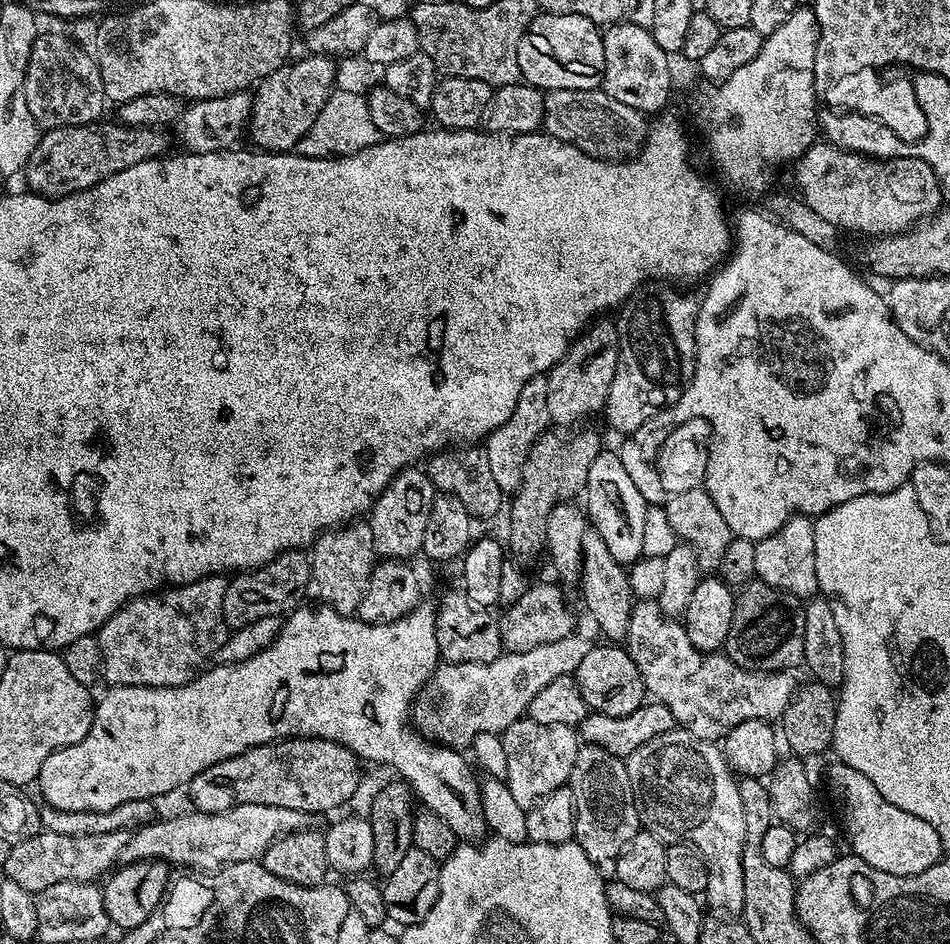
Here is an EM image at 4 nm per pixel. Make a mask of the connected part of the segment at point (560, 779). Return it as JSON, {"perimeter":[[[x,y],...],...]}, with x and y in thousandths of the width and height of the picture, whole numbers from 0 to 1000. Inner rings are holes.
{"perimeter":[[[548,761],[533,772],[528,783],[533,789],[539,790],[534,793],[533,803],[532,823],[535,836],[537,841],[541,841],[541,850],[545,850],[545,854],[554,858],[564,855],[583,837],[595,834],[607,817],[606,801],[611,797],[612,789],[608,787],[606,771],[568,769],[566,765]],[[547,775],[552,776],[547,780]],[[546,784],[552,788],[540,792],[540,788],[545,787]]]}

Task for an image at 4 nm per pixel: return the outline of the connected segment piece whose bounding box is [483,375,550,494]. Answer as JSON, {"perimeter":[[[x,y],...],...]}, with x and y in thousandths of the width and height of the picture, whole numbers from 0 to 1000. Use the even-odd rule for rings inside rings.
{"perimeter":[[[572,397],[563,398],[554,409],[549,409],[549,417],[545,417],[545,426],[541,426],[541,436],[524,456],[520,456],[512,469],[508,477],[514,483],[516,489],[516,502],[520,505],[520,511],[533,523],[541,523],[549,511],[549,494],[562,472],[562,468],[578,452],[579,442],[577,431],[575,430],[575,409],[576,401]]]}

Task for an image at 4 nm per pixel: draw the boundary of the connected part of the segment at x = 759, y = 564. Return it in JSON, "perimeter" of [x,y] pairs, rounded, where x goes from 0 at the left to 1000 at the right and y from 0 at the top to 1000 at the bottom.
{"perimeter":[[[837,546],[815,566],[796,573],[794,583],[796,613],[806,621],[829,627],[839,633],[855,633],[863,627],[863,609],[857,591],[857,554],[852,548]]]}

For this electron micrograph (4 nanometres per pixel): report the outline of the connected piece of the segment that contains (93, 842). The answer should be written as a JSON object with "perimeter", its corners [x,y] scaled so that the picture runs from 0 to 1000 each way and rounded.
{"perimeter":[[[43,879],[39,886],[27,888],[27,892],[19,892],[7,899],[8,908],[4,911],[3,927],[19,934],[23,943],[35,947],[40,947],[61,934],[101,934],[123,918],[135,887],[135,881],[121,881],[74,888],[74,883],[57,883]]]}

